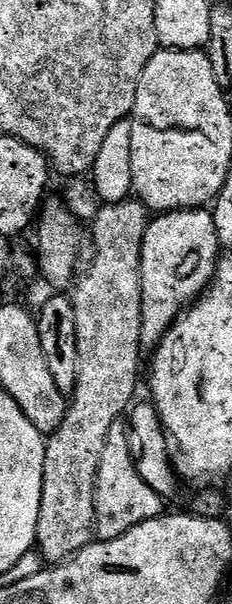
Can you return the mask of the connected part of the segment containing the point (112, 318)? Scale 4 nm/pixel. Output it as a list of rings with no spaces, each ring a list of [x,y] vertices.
[[[131,197],[122,203],[107,203],[99,206],[94,219],[94,232],[88,239],[94,242],[94,256],[90,264],[73,280],[74,320],[76,321],[76,345],[78,346],[78,376],[73,395],[69,396],[64,425],[46,439],[44,453],[44,481],[40,497],[38,518],[37,554],[42,554],[47,564],[65,563],[77,551],[83,551],[95,538],[94,494],[96,473],[100,469],[100,453],[108,441],[112,425],[129,412],[138,391],[138,366],[142,363],[142,246],[144,233],[152,215],[137,198]]]

